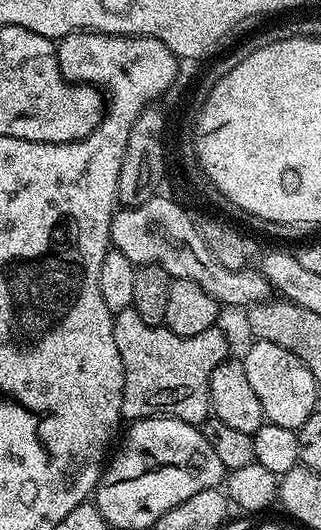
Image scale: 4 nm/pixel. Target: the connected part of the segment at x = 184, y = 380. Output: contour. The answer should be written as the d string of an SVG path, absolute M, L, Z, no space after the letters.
M132 307L115 312L112 316L114 325L114 345L118 345L118 357L122 357L124 370L124 400L121 416L125 420L150 419L167 417L186 421L193 425L203 424L210 415L210 377L218 365L229 358L228 339L220 332L219 326L206 329L202 333L194 333L194 337L182 337L174 333L168 326L155 327L146 325L142 317Z

